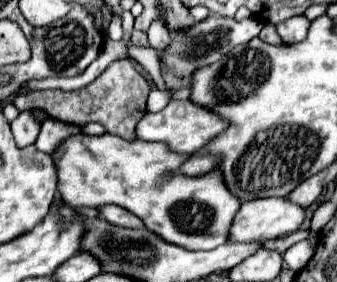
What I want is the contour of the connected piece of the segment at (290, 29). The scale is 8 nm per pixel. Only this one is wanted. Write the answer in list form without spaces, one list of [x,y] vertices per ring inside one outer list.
[[[292,16],[290,20],[282,20],[282,24],[276,24],[276,30],[286,44],[302,42],[308,34],[308,28],[310,20],[306,16]]]

